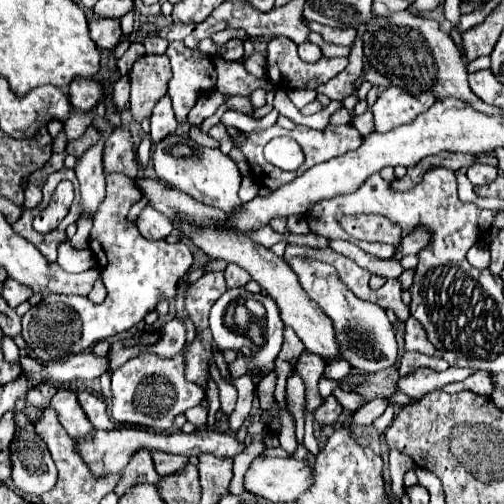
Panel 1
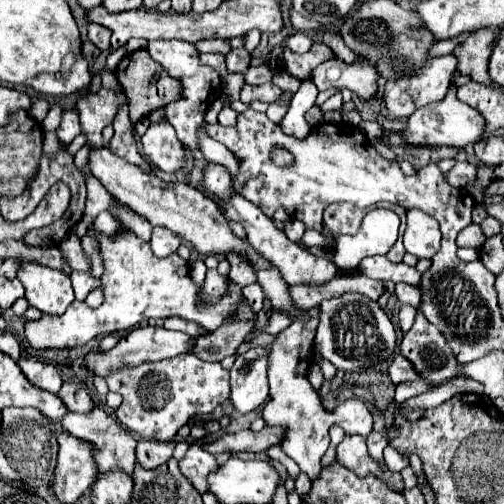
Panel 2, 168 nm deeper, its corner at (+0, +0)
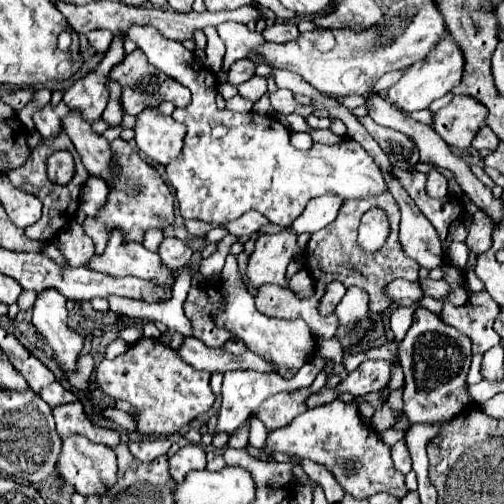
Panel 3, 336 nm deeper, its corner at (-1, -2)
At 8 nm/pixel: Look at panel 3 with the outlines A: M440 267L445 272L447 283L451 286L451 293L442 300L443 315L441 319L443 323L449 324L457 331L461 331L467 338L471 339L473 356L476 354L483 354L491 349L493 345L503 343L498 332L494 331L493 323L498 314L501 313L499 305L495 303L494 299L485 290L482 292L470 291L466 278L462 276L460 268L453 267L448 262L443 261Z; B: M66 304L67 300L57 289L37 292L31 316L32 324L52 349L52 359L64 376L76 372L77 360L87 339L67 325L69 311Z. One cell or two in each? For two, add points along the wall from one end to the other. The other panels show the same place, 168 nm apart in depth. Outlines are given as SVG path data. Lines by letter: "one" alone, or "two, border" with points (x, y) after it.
A: one
B: one

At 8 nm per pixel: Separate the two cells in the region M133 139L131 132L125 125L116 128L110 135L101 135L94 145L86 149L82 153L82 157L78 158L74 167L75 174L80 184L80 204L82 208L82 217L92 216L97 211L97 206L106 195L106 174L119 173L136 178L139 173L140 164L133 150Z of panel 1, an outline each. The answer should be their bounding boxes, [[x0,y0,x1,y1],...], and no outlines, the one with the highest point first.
[[103,125,140,178],[74,135,106,217]]

